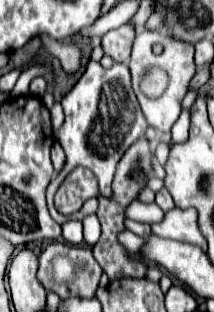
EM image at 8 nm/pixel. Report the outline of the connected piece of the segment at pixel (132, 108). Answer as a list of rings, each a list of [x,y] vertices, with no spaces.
[[[89,61],[81,79],[73,85],[73,89],[67,95],[63,95],[61,105],[63,105],[63,111],[65,111],[65,123],[55,133],[55,137],[61,143],[61,147],[65,149],[67,163],[65,163],[63,171],[47,187],[49,213],[57,223],[65,223],[69,219],[85,219],[87,215],[97,211],[97,199],[85,201],[81,211],[73,213],[73,215],[61,215],[59,211],[55,211],[53,197],[59,189],[59,185],[63,183],[63,179],[79,165],[87,167],[93,173],[97,173],[99,193],[103,197],[109,195],[111,179],[115,175],[115,167],[117,167],[121,155],[129,149],[131,143],[135,143],[139,137],[143,137],[143,133],[147,129],[145,117],[139,109],[137,97],[135,97],[133,87],[131,87],[131,73],[129,73],[127,63],[115,63],[113,67],[105,69],[105,67],[101,67],[101,63]]]

